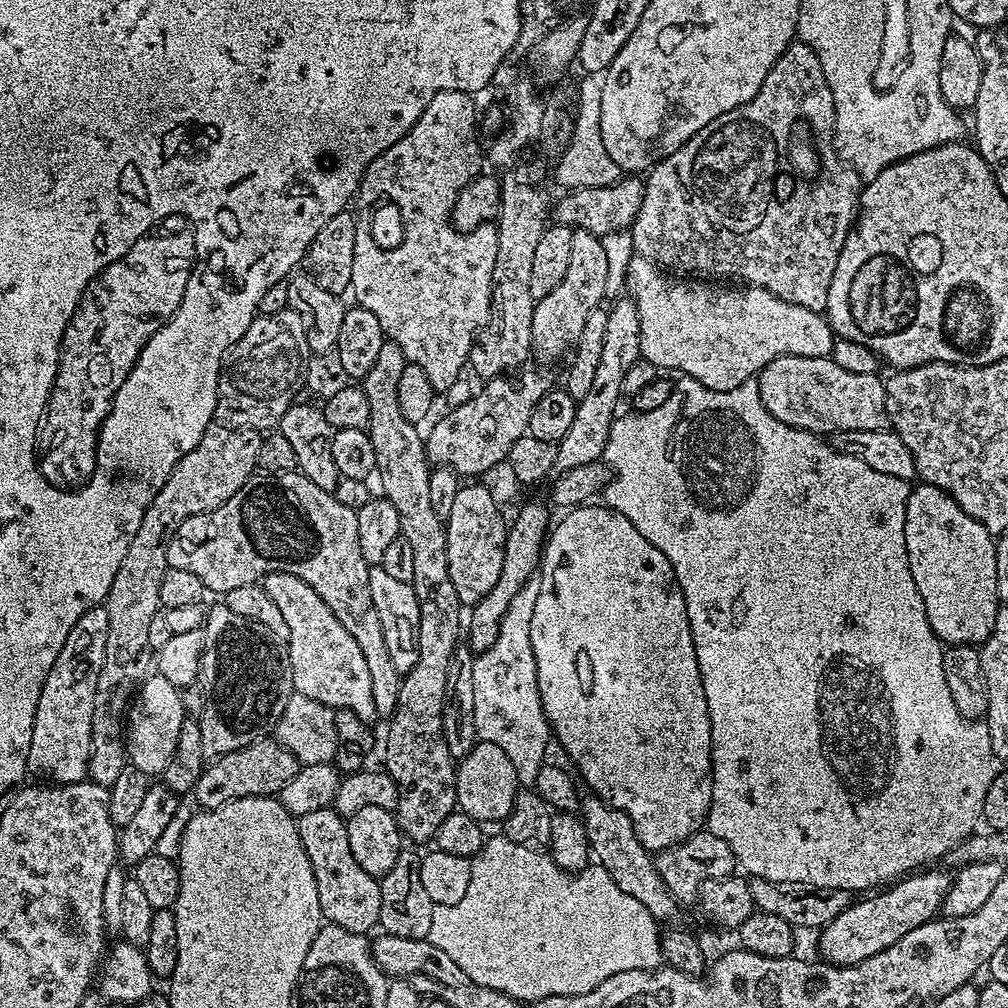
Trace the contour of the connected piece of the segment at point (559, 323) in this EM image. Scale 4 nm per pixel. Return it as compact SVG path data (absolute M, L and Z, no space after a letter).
M581 228L575 229L570 267L566 269L562 283L556 287L554 294L546 294L546 298L536 301L532 311L532 351L537 357L556 360L559 356L567 357L575 349L590 310L605 303L608 273L609 265L601 237Z

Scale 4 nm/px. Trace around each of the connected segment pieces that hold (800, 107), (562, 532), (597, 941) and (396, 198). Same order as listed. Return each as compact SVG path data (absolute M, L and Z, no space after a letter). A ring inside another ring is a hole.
M785 59L783 63L775 64L773 68L766 74L766 82L762 82L762 86L758 90L758 94L750 102L746 102L742 106L738 106L734 110L724 112L718 118L714 118L706 126L702 126L702 130L698 130L698 134L694 134L687 142L678 150L674 150L674 154L670 154L659 164L650 169L644 180L644 197L642 198L642 206L638 210L638 214L634 218L630 233L633 238L633 246L635 255L645 256L646 259L652 260L659 264L665 270L671 270L676 274L695 274L700 278L712 278L708 276L737 276L738 279L744 280L745 285L753 288L765 288L770 290L770 294L774 294L778 298L782 298L786 302L794 302L798 306L809 306L810 298L808 298L808 244L826 244L833 237L835 243L844 242L848 233L854 227L854 221L848 217L848 212L858 212L858 205L852 201L852 196L860 196L862 191L862 181L858 173L853 168L848 167L840 155L836 153L835 139L836 131L834 130L834 122L836 121L836 111L834 110L834 94L830 94L830 86L826 82L826 78L819 70L812 72L799 72L800 64L796 60ZM804 119L808 123L808 128L813 132L814 143L816 146L816 155L818 157L818 179L816 185L811 188L811 183L805 182L801 177L790 174L790 166L760 166L762 162L758 162L758 158L754 158L754 154L748 154L748 148L770 148L774 150L776 142L776 150L789 150L790 139L788 135L792 132L796 120Z
M589 502L579 508L563 513L560 521L555 521L549 531L544 546L544 556L540 560L538 577L541 593L534 606L534 618L530 623L530 641L533 642L534 660L537 662L538 690L548 719L551 735L564 747L564 752L576 763L580 776L589 784L591 791L612 807L622 810L630 818L636 836L650 853L673 848L686 838L705 827L708 811L712 805L712 739L710 738L710 714L704 697L702 678L698 670L698 658L690 622L686 614L684 592L672 569L672 563L622 514L612 508Z
M503 834L489 835L484 847L471 857L471 862L470 886L466 886L466 894L462 894L462 902L454 902L454 906L437 904L433 907L430 934L427 939L434 946L438 946L438 950L443 950L449 958L454 958L454 962L458 962L458 970L462 970L470 978L474 978L474 982L478 982L478 986L490 986L490 990L502 990L513 996L518 1002L524 1002L524 1000L531 1002L558 994L586 994L590 990L594 990L594 986L606 982L606 978L611 978L613 974L622 974L622 970L650 970L661 967L661 925L650 914L650 910L646 910L646 906L642 906L642 902L630 898L630 894L625 894L620 889L618 882L614 882L614 878L610 878L610 874L599 862L582 869L581 872L567 872L562 870L562 866L553 862L547 851L519 844Z
M439 92L431 96L428 99L426 110L422 110L418 122L414 122L412 129L398 142L394 142L394 146L390 146L381 156L377 156L376 159L370 162L370 166L364 172L364 179L360 182L360 191L354 200L356 237L354 238L354 274L352 275L351 295L356 295L355 303L359 307L370 310L374 314L374 318L378 318L378 326L382 326L385 337L398 342L398 346L402 346L402 354L406 354L408 362L414 366L422 366L422 370L430 378L430 384L434 386L437 394L447 393L448 388L454 386L456 380L461 379L463 372L460 371L466 368L468 364L472 341L476 339L476 334L480 331L481 326L487 324L492 311L492 275L494 274L494 260L498 251L497 225L489 222L469 232L461 232L459 228L455 228L452 224L452 211L458 194L482 172L482 168L480 168L482 148L480 152L480 140L476 137L476 128L478 132L478 112L476 116L476 104L472 100L475 99L467 92ZM379 212L389 212L390 215L397 216L400 219L400 224L394 225L388 232L390 239L400 240L393 248L383 248L372 237L376 232L376 215Z

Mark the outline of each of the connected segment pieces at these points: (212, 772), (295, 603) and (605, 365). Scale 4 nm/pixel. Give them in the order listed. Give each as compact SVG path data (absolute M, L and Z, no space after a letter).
M255 740L250 746L215 757L198 778L194 797L196 796L199 807L204 810L220 810L226 802L234 802L247 796L275 797L301 767L294 754L290 754L290 750L286 750L286 746L282 746L279 740Z
M275 572L265 576L263 581L266 594L274 598L278 610L282 610L288 638L286 647L292 667L292 686L306 698L322 702L334 709L354 710L358 718L369 722L377 719L374 710L374 693L370 687L370 669L358 642L350 638L350 630L334 618L334 610L294 574Z
M620 298L607 309L606 335L602 338L602 358L598 361L598 371L594 382L590 382L590 391L586 398L579 400L574 414L574 423L566 430L566 438L556 444L557 473L569 472L578 466L595 464L606 450L610 438L610 426L618 415L616 407L620 396L625 395L624 379L632 367L642 360L640 355L640 335L642 326L638 322L638 306L631 298Z

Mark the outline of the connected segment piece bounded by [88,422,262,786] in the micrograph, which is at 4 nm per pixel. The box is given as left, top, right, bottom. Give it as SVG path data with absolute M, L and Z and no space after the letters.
M219 422L209 424L198 446L194 446L190 454L183 456L178 466L174 466L170 478L166 478L162 490L158 490L154 502L150 502L146 514L142 514L142 526L138 526L138 534L134 534L134 542L130 542L130 550L126 550L126 558L122 558L118 574L114 574L114 582L106 601L110 630L106 630L106 658L102 662L102 674L98 674L98 690L94 694L92 749L88 763L88 776L94 784L110 786L126 766L126 713L129 711L130 701L137 695L154 664L154 649L150 646L150 621L161 611L158 590L162 586L162 574L166 574L169 568L170 542L175 538L178 526L182 526L186 518L218 510L222 502L230 502L230 498L234 498L234 494L242 490L244 483L257 471L261 441L261 433L254 428L231 428Z

